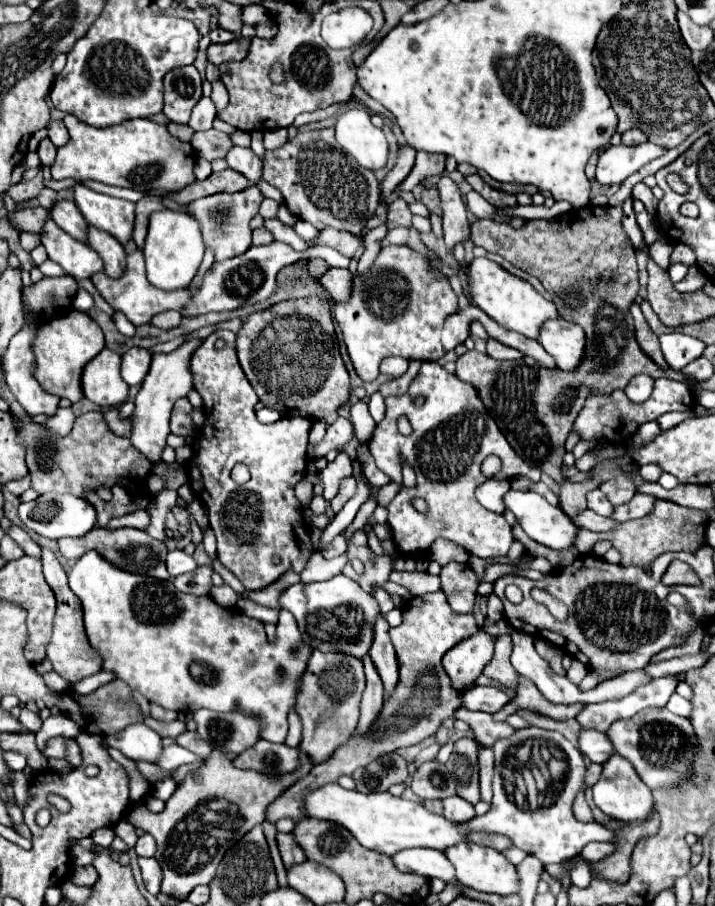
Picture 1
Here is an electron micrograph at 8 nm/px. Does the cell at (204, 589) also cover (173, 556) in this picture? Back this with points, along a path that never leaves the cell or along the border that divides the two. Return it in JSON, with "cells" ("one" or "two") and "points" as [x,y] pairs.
{"cells":"two","points":[[172,579],[179,577],[180,575],[195,571],[199,567]]}

